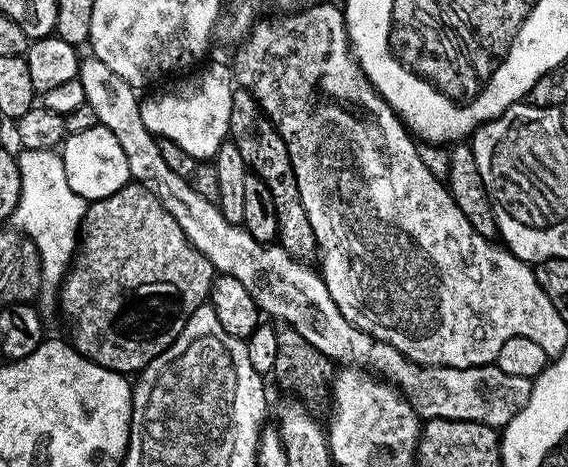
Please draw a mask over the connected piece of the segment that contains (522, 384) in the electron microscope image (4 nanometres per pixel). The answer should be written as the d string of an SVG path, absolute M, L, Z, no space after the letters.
M95 57L85 58L81 62L78 78L84 90L85 104L94 109L97 124L110 129L110 133L114 133L114 137L118 137L118 145L122 145L122 153L126 153L129 176L135 182L145 184L155 190L156 198L174 217L174 221L178 221L182 233L186 233L188 240L211 261L213 268L219 274L229 275L242 281L242 285L246 285L250 297L254 297L257 307L265 316L273 315L273 320L288 323L294 329L298 329L298 333L302 333L302 337L306 337L306 341L310 341L310 345L314 349L318 349L325 357L337 364L374 369L379 378L391 383L393 387L400 388L421 420L465 419L503 429L526 405L532 392L532 380L526 377L510 377L506 373L502 373L502 369L498 369L495 365L487 367L423 367L422 364L407 359L402 352L394 349L394 345L384 343L381 339L374 338L370 333L358 329L350 321L346 321L346 317L342 317L342 309L338 309L338 305L334 305L334 297L330 297L330 289L326 289L324 276L320 274L319 270L312 268L311 271L308 268L311 266L307 262L290 257L279 245L259 243L257 239L250 237L250 233L245 231L243 226L228 223L226 217L222 217L219 206L213 200L202 197L196 192L195 186L189 180L178 177L178 173L174 173L174 169L170 169L170 165L166 165L166 161L162 161L159 142L156 136L148 132L140 116L140 99L137 88L122 81L122 77L118 77L118 73L114 73L114 69L102 65L102 61L98 61Z

